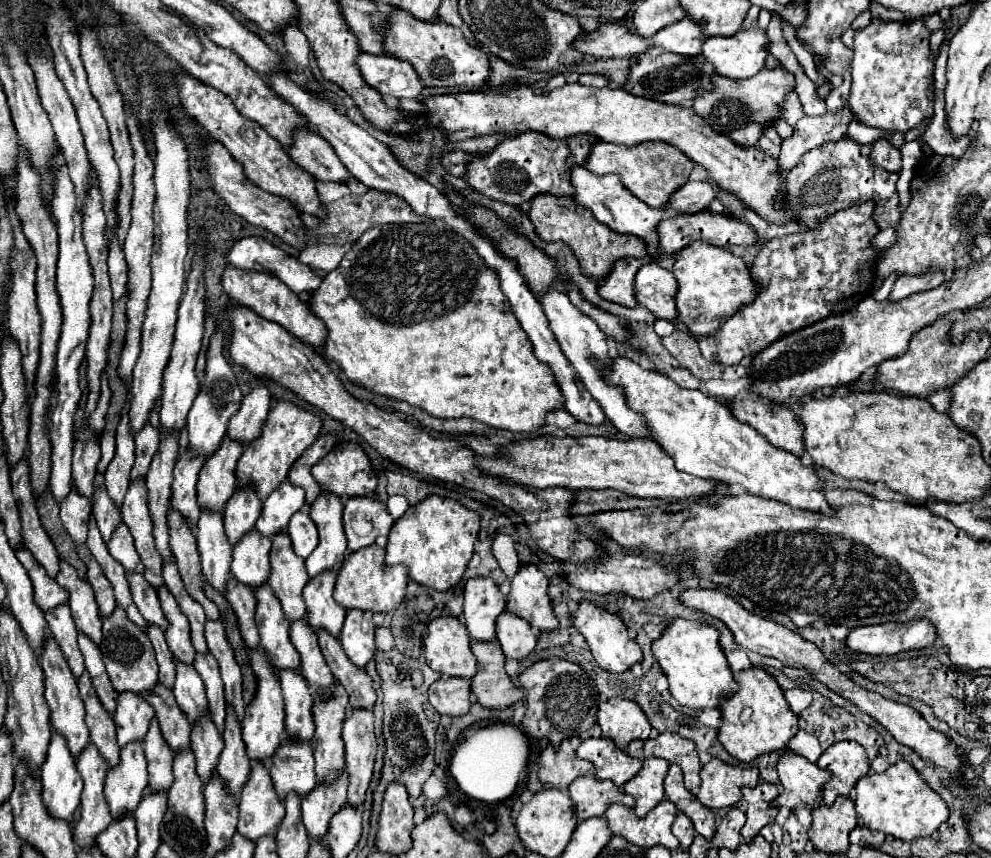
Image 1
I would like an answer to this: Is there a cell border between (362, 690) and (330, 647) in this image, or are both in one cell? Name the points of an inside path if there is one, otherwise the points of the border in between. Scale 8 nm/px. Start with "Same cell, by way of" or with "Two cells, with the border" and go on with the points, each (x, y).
Same cell, by way of (351, 671)

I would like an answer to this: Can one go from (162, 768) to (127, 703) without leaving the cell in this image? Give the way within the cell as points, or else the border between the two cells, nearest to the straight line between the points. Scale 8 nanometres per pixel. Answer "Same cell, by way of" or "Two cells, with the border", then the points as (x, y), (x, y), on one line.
Two cells, with the border (143, 743), (146, 734), (150, 729), (150, 724), (152, 723), (152, 720), (155, 719)

